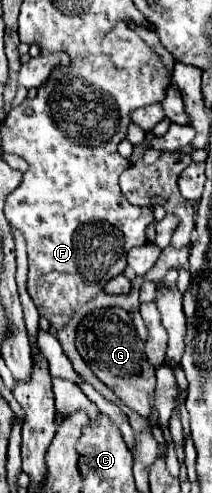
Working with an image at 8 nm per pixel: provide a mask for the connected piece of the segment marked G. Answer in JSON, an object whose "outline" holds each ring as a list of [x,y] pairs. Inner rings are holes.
{"outline":[[[103,308],[89,312],[77,326],[75,346],[85,360],[85,364],[93,370],[93,374],[109,388],[113,394],[139,416],[147,418],[151,412],[151,404],[155,402],[155,370],[145,358],[145,342],[137,336],[133,326],[133,318],[123,308]],[[89,334],[97,334],[97,340],[89,340]]]}

